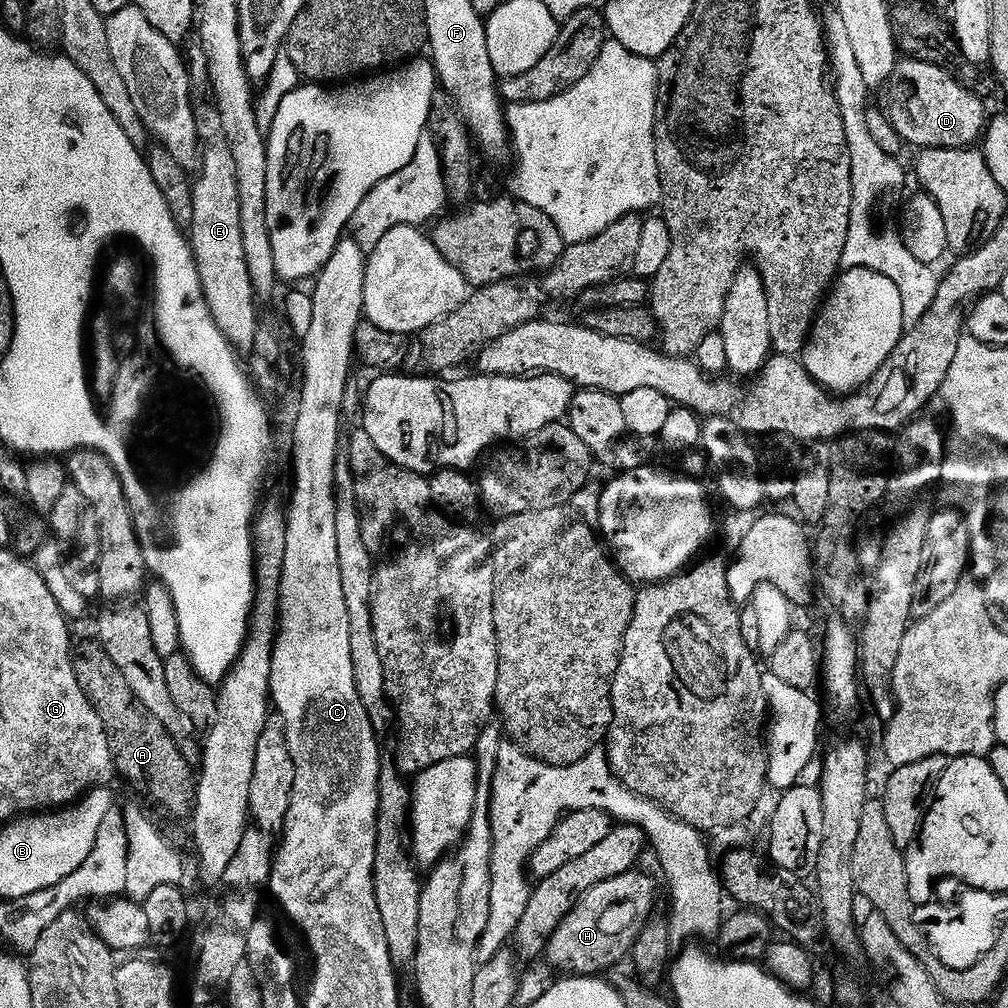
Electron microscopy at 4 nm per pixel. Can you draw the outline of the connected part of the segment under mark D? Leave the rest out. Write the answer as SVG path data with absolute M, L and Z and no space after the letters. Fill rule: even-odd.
M904 58L897 63L883 89L884 116L892 123L892 128L904 140L909 140L916 150L926 148L971 148L983 137L986 127L984 104L975 96L971 87L964 87L955 75L944 66L915 58Z

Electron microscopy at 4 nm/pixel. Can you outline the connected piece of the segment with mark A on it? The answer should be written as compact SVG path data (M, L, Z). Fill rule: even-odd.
M92 642L74 656L78 686L86 694L86 698L94 706L98 718L102 718L102 726L106 730L106 738L110 742L112 759L116 761L116 772L126 779L133 780L140 788L148 791L148 796L165 813L174 810L177 821L187 821L196 806L197 773L193 761L187 760L180 753L180 745L174 737L164 729L162 722L149 714L147 708L126 686L126 678L110 662L106 650L99 643Z

